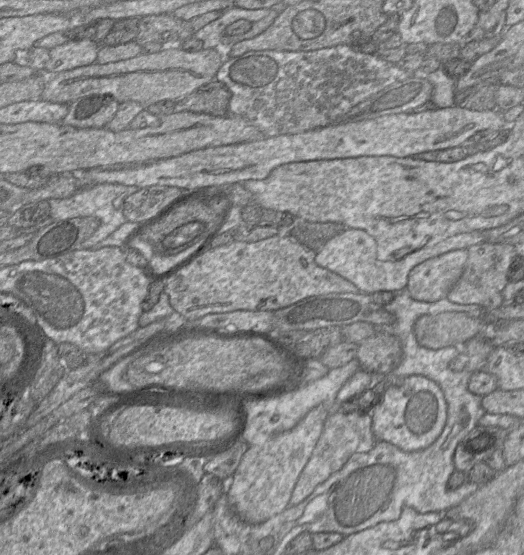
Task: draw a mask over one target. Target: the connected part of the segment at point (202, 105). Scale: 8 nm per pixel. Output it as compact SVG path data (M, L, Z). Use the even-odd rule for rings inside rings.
M213 80L191 93L188 97L176 102L174 112L187 111L225 116L228 114L230 99L229 89L223 83Z

